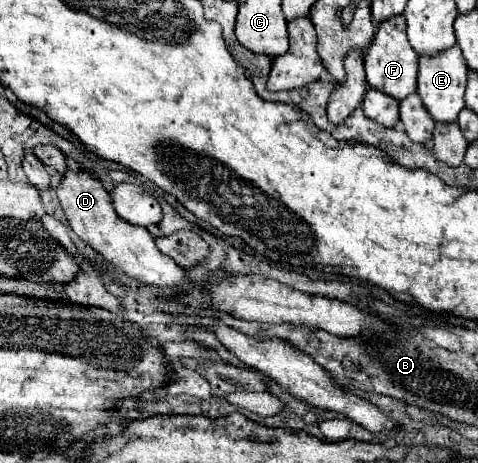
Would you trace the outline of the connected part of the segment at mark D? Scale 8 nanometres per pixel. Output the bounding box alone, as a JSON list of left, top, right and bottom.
[56,171,184,289]

